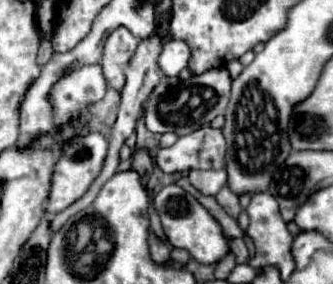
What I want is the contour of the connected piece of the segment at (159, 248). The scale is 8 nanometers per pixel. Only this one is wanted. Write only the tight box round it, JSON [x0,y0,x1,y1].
[149,234,171,266]

